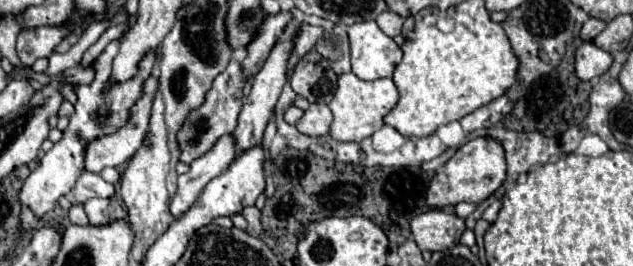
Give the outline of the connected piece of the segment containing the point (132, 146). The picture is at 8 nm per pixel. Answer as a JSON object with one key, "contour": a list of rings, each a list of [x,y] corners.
{"contour":[[[151,74],[147,78],[147,82],[143,82],[143,94],[135,102],[135,106],[131,106],[131,114],[129,114],[125,126],[121,126],[115,134],[107,134],[103,138],[95,138],[95,140],[87,142],[87,146],[85,146],[85,170],[87,172],[97,174],[105,166],[119,166],[135,156],[135,150],[139,150],[139,146],[143,144],[143,138],[147,134],[149,116],[151,116],[151,98],[155,98],[155,86],[159,86],[159,78],[157,78],[157,74]]]}

